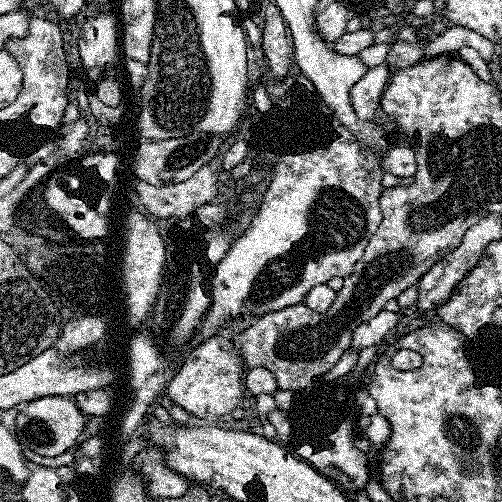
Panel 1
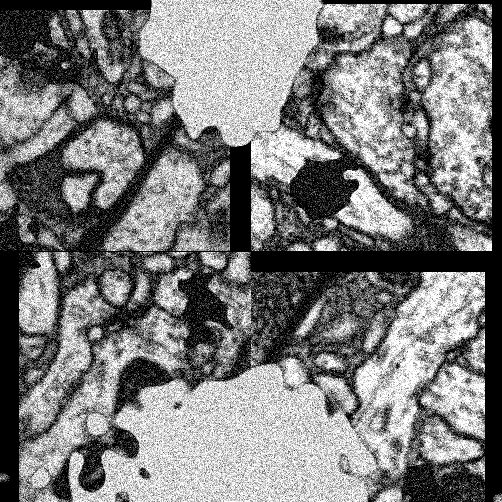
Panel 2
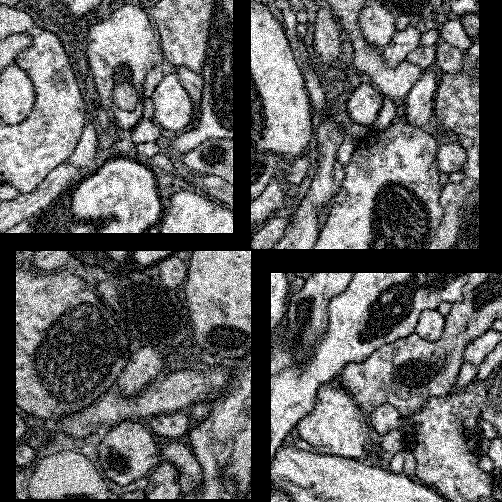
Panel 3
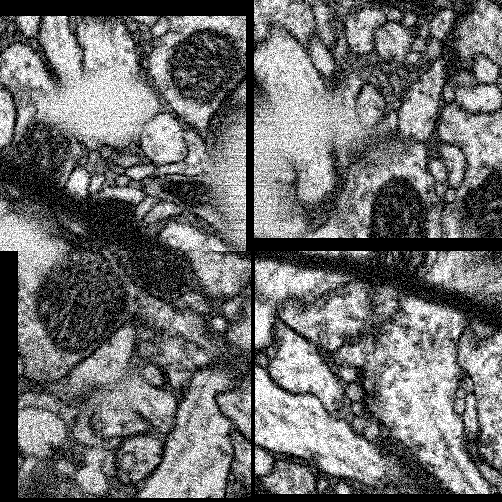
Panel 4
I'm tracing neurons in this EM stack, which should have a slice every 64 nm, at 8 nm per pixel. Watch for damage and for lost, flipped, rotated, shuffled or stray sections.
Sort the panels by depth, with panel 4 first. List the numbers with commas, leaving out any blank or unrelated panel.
4, 2, 3, 1

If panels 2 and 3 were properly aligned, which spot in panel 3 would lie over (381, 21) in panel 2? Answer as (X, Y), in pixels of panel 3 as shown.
(458, 357)

